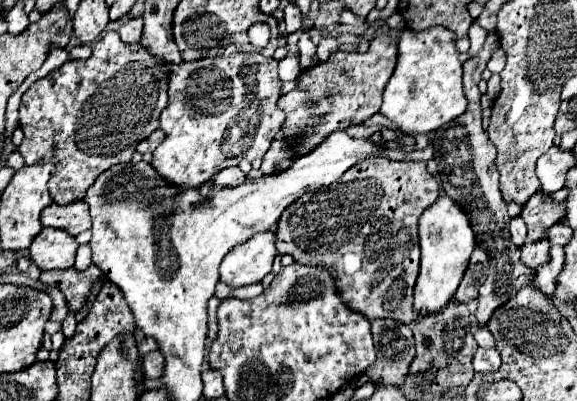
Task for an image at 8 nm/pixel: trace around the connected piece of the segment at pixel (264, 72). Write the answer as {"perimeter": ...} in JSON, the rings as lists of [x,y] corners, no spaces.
{"perimeter":[[[239,52],[233,56],[181,62],[173,66],[169,76],[169,102],[161,112],[161,130],[167,136],[161,146],[153,150],[151,166],[169,184],[189,190],[211,182],[217,170],[239,166],[241,160],[253,162],[257,156],[263,158],[271,146],[271,140],[285,122],[285,112],[277,106],[277,100],[281,98],[281,86],[283,82],[277,74],[277,60],[265,58],[261,54]]]}

